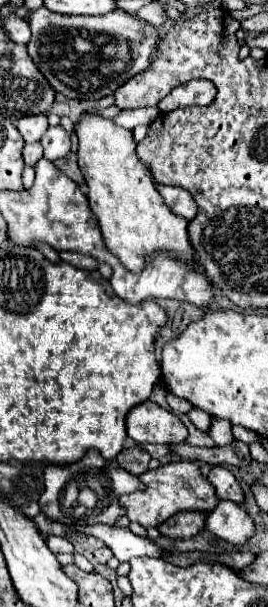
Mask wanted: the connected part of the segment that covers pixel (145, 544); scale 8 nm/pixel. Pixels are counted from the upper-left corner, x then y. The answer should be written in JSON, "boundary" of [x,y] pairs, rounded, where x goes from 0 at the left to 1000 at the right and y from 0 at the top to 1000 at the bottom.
{"boundary":[[[351,863],[351,867],[284,867],[284,873],[373,886],[448,926],[478,926],[507,916],[612,916],[604,903],[590,903],[552,886],[522,886],[493,880],[485,870]]]}

